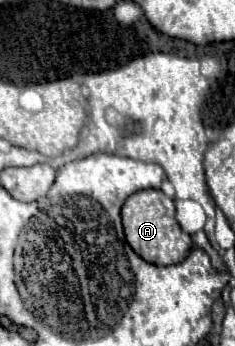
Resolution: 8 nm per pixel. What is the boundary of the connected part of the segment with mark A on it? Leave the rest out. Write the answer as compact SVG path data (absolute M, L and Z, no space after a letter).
M143 189L133 193L121 209L121 219L123 219L123 231L125 231L127 243L147 263L175 265L175 263L181 263L191 251L193 241L175 221L173 201L159 189Z

